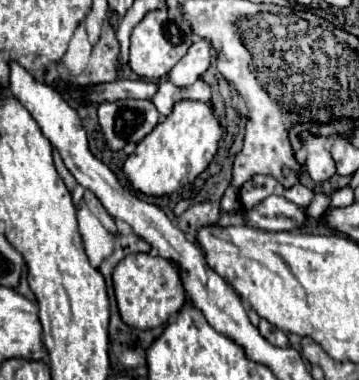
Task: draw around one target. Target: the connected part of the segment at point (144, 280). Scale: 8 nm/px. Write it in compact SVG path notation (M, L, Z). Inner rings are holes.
M125 256L113 270L113 286L123 322L127 322L127 326L139 326L141 330L169 322L185 304L185 288L179 280L177 266L161 256Z

